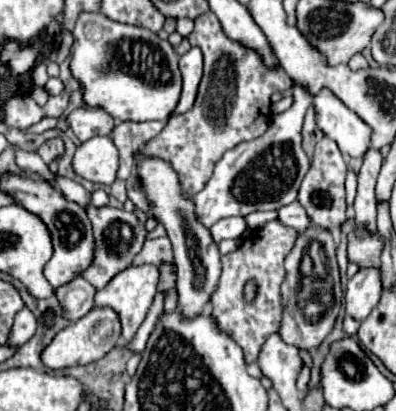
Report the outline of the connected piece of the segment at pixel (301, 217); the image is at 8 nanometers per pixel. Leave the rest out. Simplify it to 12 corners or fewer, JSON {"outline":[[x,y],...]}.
{"outline":[[298,201],[278,209],[284,225],[306,231],[312,225]]}

